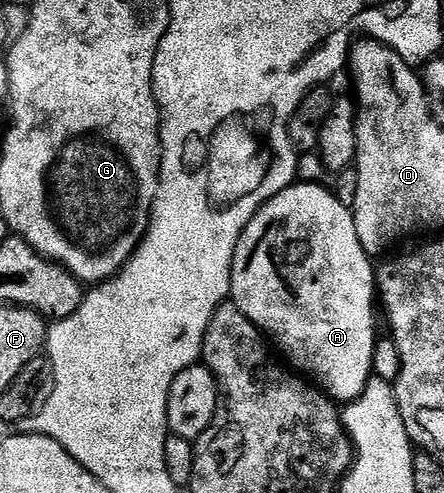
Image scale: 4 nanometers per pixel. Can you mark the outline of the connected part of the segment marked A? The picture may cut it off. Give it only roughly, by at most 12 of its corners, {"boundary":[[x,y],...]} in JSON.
{"boundary":[[297,181],[236,246],[231,302],[337,404],[373,378],[374,263]]}

